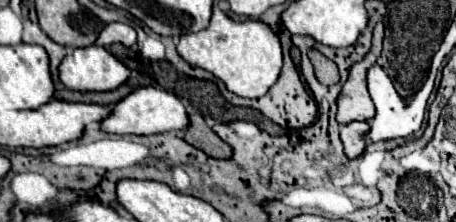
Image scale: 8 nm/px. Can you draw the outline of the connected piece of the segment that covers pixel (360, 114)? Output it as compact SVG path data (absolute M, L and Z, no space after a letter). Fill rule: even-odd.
M378 22L374 26L374 38L372 38L372 50L370 54L352 66L348 82L342 86L342 92L338 96L338 114L336 120L340 124L350 124L354 120L366 122L374 118L376 108L366 88L366 72L376 64L382 52L382 38L384 38L384 24Z

